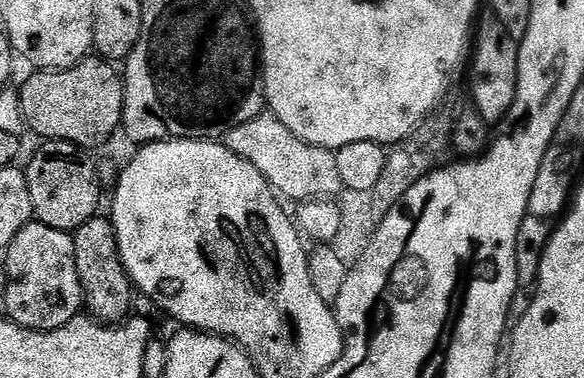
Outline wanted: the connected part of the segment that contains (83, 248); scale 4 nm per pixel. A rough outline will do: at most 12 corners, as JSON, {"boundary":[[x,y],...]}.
{"boundary":[[109,219],[72,233],[84,308],[103,324],[131,315],[132,285]]}

